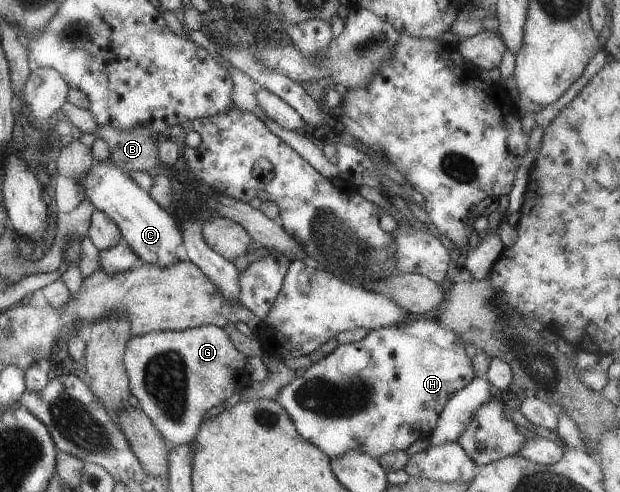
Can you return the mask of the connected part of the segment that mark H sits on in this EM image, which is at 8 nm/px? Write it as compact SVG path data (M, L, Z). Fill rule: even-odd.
M420 317L420 319L411 319L409 323L400 323L398 325L390 325L390 327L382 327L382 329L373 329L368 331L366 337L362 337L358 341L353 341L347 344L338 344L332 353L328 353L326 357L322 357L318 361L313 362L306 370L298 372L295 378L282 386L278 391L278 397L274 401L288 413L292 423L298 432L298 435L303 440L310 441L322 453L325 453L329 459L340 457L342 453L350 451L350 449L358 449L370 455L374 459L388 452L405 450L409 445L412 445L419 437L426 439L427 435L435 426L438 414L442 411L444 404L458 389L465 386L472 378L474 378L474 369L468 355L464 353L465 345L456 337L456 333L452 333L450 329L431 317Z

